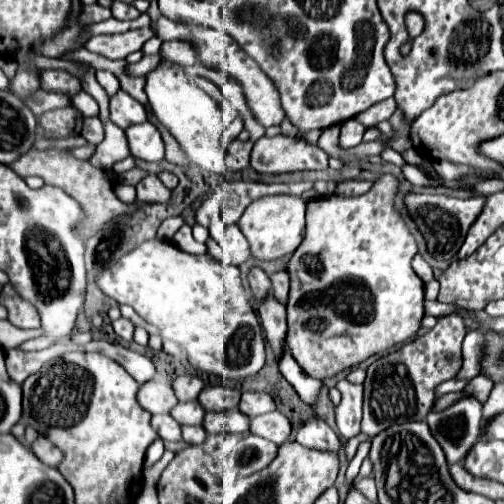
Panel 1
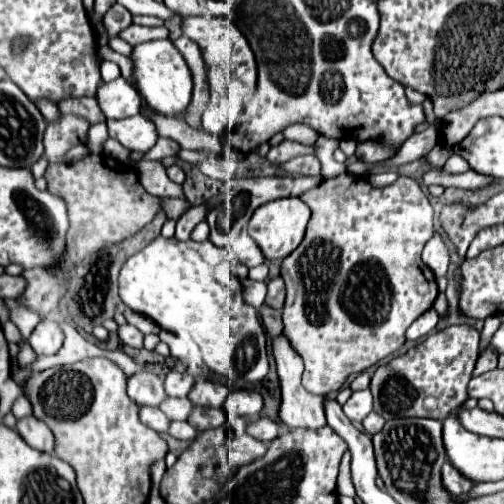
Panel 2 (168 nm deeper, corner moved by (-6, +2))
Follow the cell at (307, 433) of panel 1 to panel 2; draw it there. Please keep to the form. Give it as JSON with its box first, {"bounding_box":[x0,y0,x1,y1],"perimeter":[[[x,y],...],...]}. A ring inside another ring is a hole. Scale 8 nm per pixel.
{"bounding_box":[273,334,327,430],"perimeter":[[[279,334],[277,338],[273,338],[273,356],[277,362],[277,374],[281,380],[281,410],[279,410],[281,422],[287,424],[289,428],[303,428],[303,430],[323,428],[327,424],[325,414],[323,414],[323,400],[321,400],[321,396],[311,394],[301,386],[303,358],[293,350],[293,346],[289,344],[285,334]]]}

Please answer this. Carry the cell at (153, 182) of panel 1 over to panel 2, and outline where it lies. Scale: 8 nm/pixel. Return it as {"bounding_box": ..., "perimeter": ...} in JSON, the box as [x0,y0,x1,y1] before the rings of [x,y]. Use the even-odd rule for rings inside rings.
{"bounding_box":[161,198,189,218],"perimeter":[[[161,198],[161,208],[167,212],[167,218],[179,218],[189,208],[189,204],[177,198]]]}

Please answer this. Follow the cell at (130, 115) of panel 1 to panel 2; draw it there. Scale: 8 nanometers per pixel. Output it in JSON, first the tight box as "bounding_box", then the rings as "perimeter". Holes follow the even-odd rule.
{"bounding_box":[95,78,141,120],"perimeter":[[[123,78],[101,84],[97,88],[95,98],[97,98],[103,114],[111,120],[121,120],[121,118],[127,118],[127,116],[141,114],[141,96]]]}

